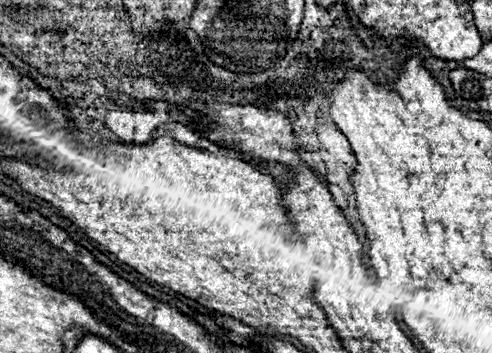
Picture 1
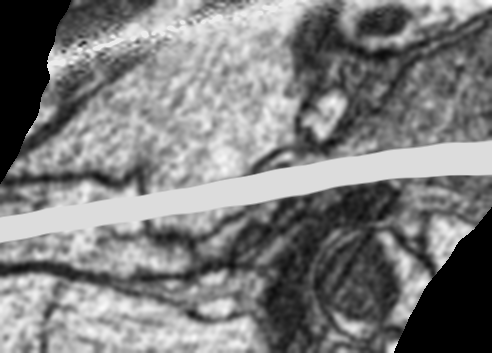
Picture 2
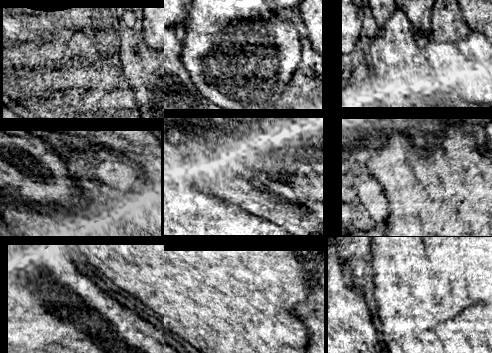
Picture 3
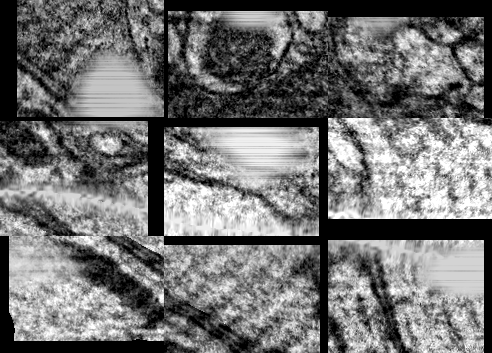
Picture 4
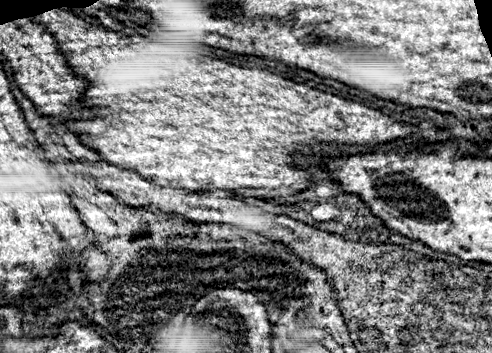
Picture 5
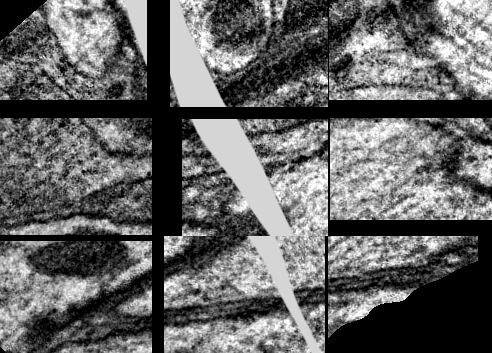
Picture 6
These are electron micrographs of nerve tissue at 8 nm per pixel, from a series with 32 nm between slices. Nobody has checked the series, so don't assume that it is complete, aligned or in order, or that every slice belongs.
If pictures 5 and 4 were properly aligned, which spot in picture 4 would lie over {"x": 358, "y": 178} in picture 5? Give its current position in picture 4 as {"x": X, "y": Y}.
{"x": 71, "y": 170}

